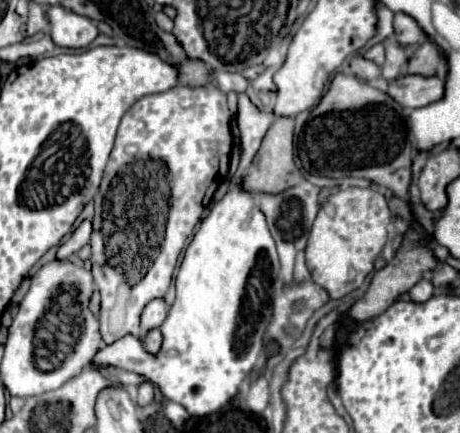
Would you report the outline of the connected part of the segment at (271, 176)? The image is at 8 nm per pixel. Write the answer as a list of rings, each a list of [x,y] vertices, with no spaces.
[[[276,118],[272,126],[268,128],[262,146],[254,160],[258,160],[258,166],[248,168],[246,174],[240,178],[242,190],[248,194],[280,194],[282,190],[288,190],[290,186],[296,186],[302,182],[302,174],[294,166],[294,154],[292,154],[292,132],[294,132],[294,120],[292,118]]]

